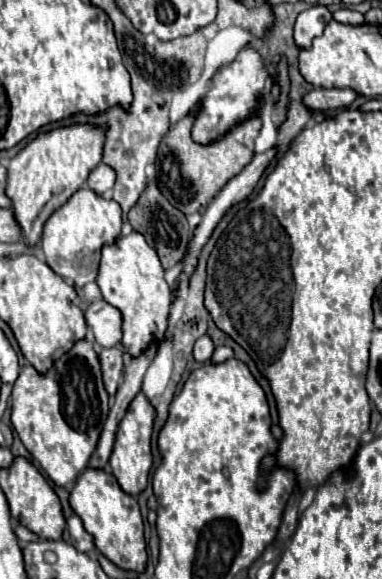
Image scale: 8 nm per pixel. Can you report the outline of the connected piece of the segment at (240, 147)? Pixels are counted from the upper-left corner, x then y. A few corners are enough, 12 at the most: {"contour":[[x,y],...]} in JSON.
{"contour":[[195,110],[155,160],[159,190],[185,216],[205,208],[253,158],[259,116],[209,146]]}

